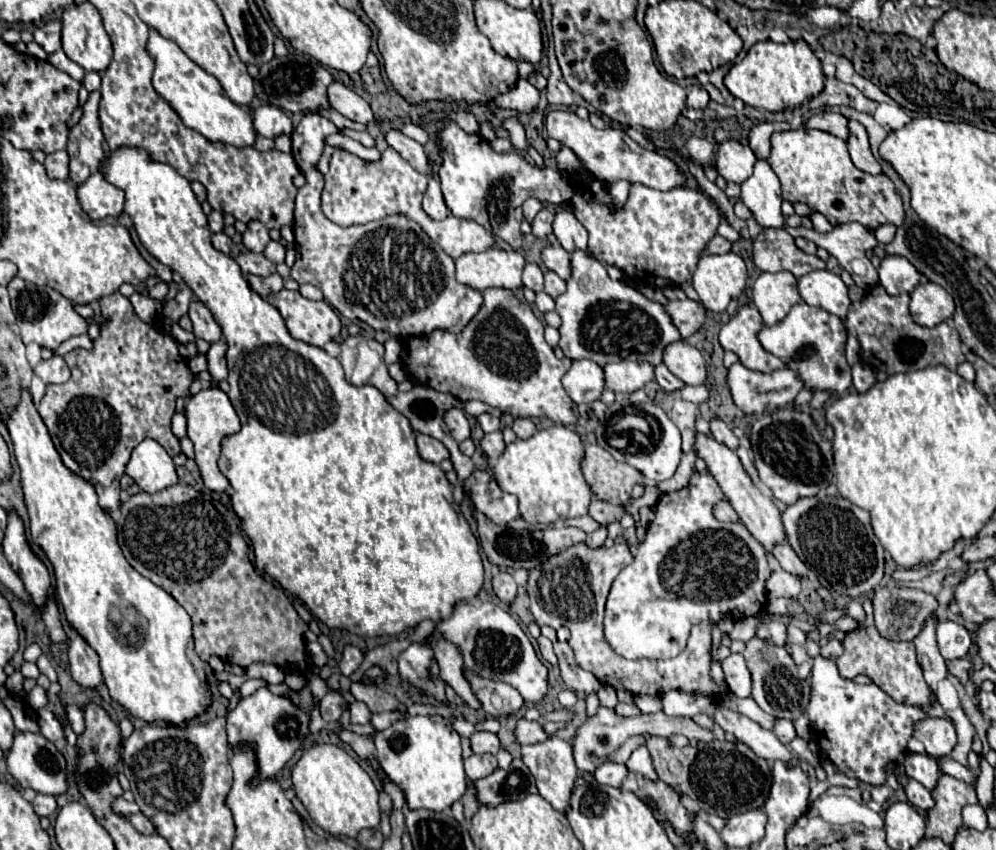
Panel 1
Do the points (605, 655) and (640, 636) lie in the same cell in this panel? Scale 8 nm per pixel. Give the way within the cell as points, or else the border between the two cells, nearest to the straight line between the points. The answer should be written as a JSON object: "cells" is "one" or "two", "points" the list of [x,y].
{"cells":"two","points":[[610,591],[605,608],[604,635],[612,649],[626,659],[666,660],[677,657],[686,648],[694,625]]}

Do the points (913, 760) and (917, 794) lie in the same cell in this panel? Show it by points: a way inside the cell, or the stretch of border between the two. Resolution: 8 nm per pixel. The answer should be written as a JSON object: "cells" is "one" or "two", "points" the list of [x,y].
{"cells":"two","points":[[906,779],[916,779],[916,781],[919,781],[922,785],[924,785],[924,787],[926,787],[926,789],[929,789],[932,792]]}

